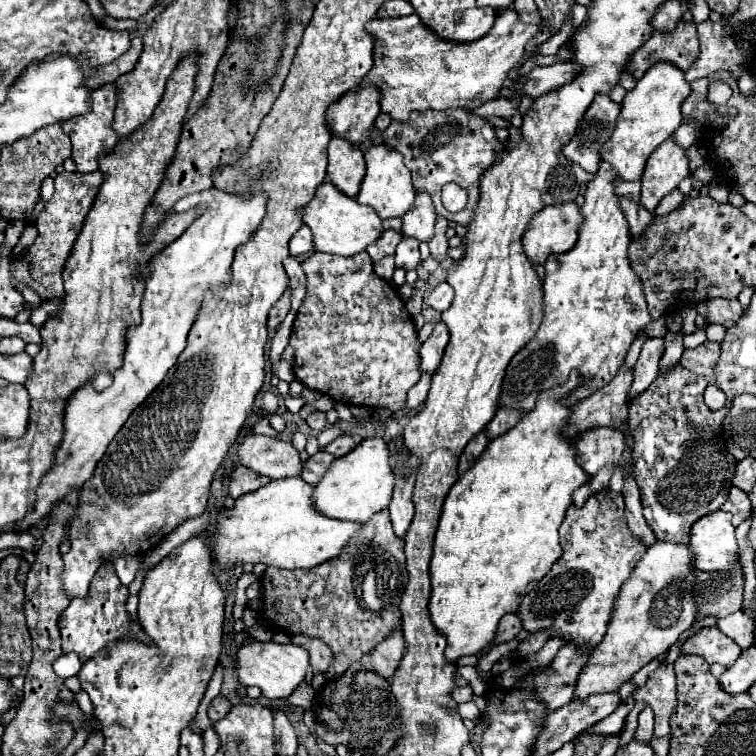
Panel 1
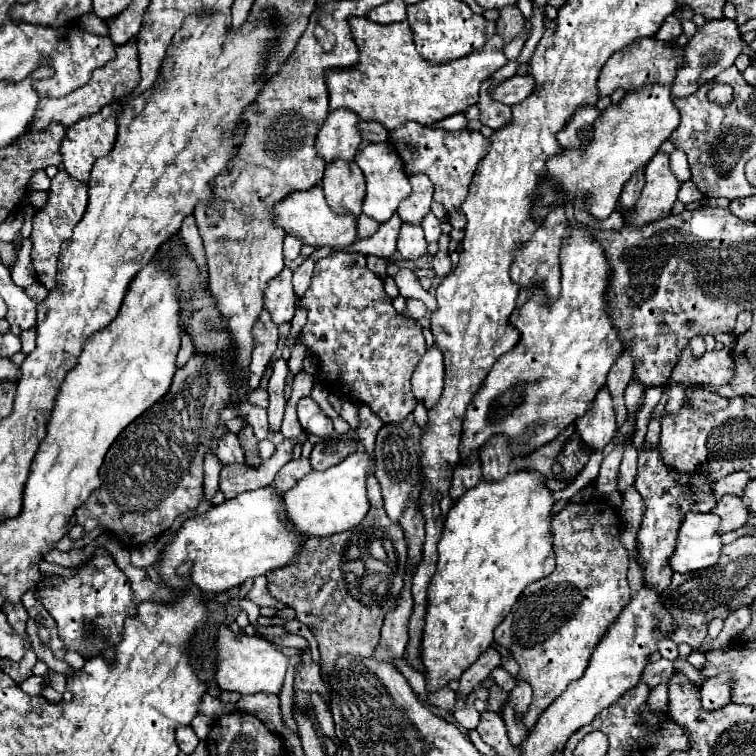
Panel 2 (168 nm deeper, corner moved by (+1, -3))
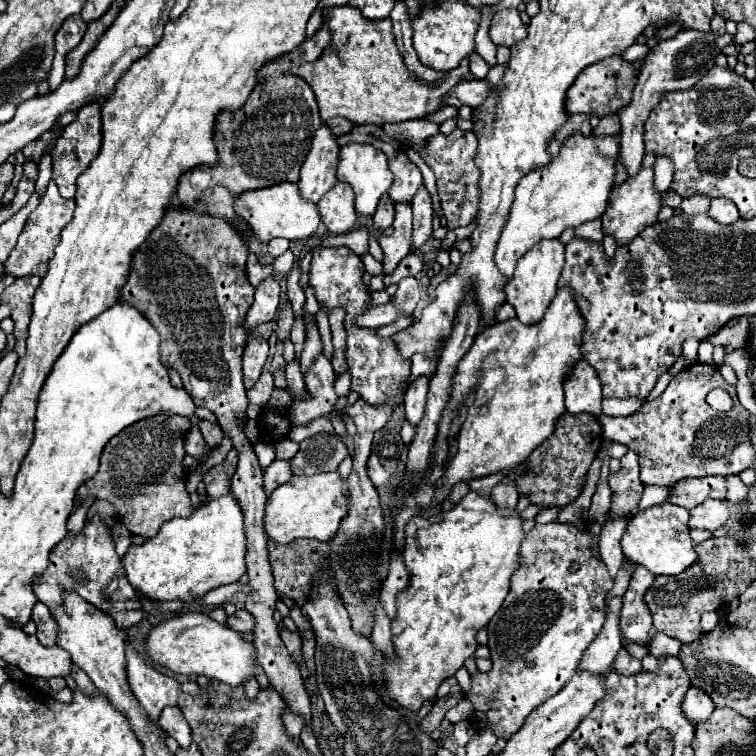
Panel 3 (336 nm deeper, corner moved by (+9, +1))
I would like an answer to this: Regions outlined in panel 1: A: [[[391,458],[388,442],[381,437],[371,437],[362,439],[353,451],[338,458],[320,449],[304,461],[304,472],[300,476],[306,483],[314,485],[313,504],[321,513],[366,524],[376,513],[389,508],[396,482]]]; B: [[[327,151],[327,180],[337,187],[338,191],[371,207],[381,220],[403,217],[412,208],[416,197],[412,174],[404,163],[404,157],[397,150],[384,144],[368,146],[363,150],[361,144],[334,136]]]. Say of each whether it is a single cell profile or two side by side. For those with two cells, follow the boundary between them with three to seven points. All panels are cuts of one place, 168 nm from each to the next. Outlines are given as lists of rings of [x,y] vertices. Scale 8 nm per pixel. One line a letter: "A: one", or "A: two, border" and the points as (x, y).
A: two, border (335, 458), (320, 481), (314, 486)
B: two, border (365, 150), (363, 152), (365, 172), (359, 185), (359, 190), (355, 195), (356, 197)

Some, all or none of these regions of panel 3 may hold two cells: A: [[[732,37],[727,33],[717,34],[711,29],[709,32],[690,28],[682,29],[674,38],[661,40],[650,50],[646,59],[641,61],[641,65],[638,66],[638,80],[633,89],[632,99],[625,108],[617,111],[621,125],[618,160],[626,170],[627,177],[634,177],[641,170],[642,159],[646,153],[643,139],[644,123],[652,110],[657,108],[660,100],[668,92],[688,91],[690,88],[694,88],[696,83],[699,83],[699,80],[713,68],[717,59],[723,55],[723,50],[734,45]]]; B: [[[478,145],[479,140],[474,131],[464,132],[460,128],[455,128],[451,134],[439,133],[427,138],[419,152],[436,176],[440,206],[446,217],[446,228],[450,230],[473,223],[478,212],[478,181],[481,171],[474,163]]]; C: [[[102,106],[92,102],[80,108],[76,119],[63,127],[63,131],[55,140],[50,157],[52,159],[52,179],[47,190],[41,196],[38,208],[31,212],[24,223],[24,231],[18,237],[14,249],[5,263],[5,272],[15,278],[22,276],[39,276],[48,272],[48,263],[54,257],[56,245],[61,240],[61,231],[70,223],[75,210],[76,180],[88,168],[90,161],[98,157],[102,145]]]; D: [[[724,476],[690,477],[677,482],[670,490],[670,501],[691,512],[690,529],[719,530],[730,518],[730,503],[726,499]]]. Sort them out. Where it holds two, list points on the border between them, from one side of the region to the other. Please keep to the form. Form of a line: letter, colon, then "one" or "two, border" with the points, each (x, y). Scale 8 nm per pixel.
A: one
B: one
C: two, border (52, 178), (59, 193), (65, 198), (70, 197), (72, 199)
D: two, border (724, 500), (707, 497), (688, 510)

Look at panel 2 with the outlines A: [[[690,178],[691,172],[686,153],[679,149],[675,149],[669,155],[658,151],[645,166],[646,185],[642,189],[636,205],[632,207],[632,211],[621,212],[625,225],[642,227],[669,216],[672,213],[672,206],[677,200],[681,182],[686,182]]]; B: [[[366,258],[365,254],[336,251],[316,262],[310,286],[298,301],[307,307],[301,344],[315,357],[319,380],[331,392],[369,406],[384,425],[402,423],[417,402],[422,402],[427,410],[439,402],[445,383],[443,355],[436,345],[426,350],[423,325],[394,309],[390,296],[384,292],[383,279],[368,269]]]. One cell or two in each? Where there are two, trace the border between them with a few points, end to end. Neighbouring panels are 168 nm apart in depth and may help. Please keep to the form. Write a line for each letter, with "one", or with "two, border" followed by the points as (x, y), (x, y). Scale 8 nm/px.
A: two, border (669, 155), (671, 172), (680, 182)
B: two, border (427, 350), (410, 378), (412, 395), (417, 401)

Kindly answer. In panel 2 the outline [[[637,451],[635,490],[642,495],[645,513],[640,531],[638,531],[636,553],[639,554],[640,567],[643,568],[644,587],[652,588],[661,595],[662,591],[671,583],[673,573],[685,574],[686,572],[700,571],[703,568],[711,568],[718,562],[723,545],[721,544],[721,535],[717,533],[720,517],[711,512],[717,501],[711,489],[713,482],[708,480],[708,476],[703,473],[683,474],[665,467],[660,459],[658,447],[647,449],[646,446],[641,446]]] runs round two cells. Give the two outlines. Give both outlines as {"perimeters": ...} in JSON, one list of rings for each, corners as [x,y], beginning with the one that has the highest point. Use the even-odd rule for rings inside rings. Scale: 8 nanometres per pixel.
{"perimeters":[[[[641,446],[637,451],[635,490],[642,495],[645,513],[638,531],[636,553],[639,554],[640,567],[643,568],[644,587],[652,588],[661,595],[671,583],[673,570],[669,567],[669,561],[684,515],[688,512],[708,513],[716,506],[717,501],[711,489],[713,482],[708,480],[708,476],[703,473],[683,474],[665,467],[658,447],[647,449],[646,446]]],[[[688,512],[678,530],[674,552],[669,561],[673,573],[700,571],[718,562],[722,549],[717,533],[720,517],[708,513]]]]}

